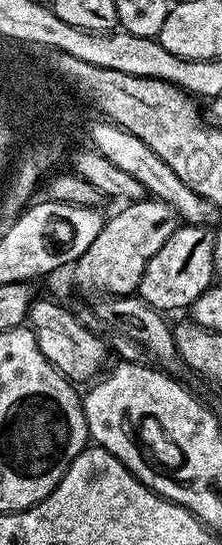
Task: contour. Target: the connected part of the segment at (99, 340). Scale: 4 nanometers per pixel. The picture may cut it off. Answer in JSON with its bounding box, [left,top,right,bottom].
[27,300,109,383]

